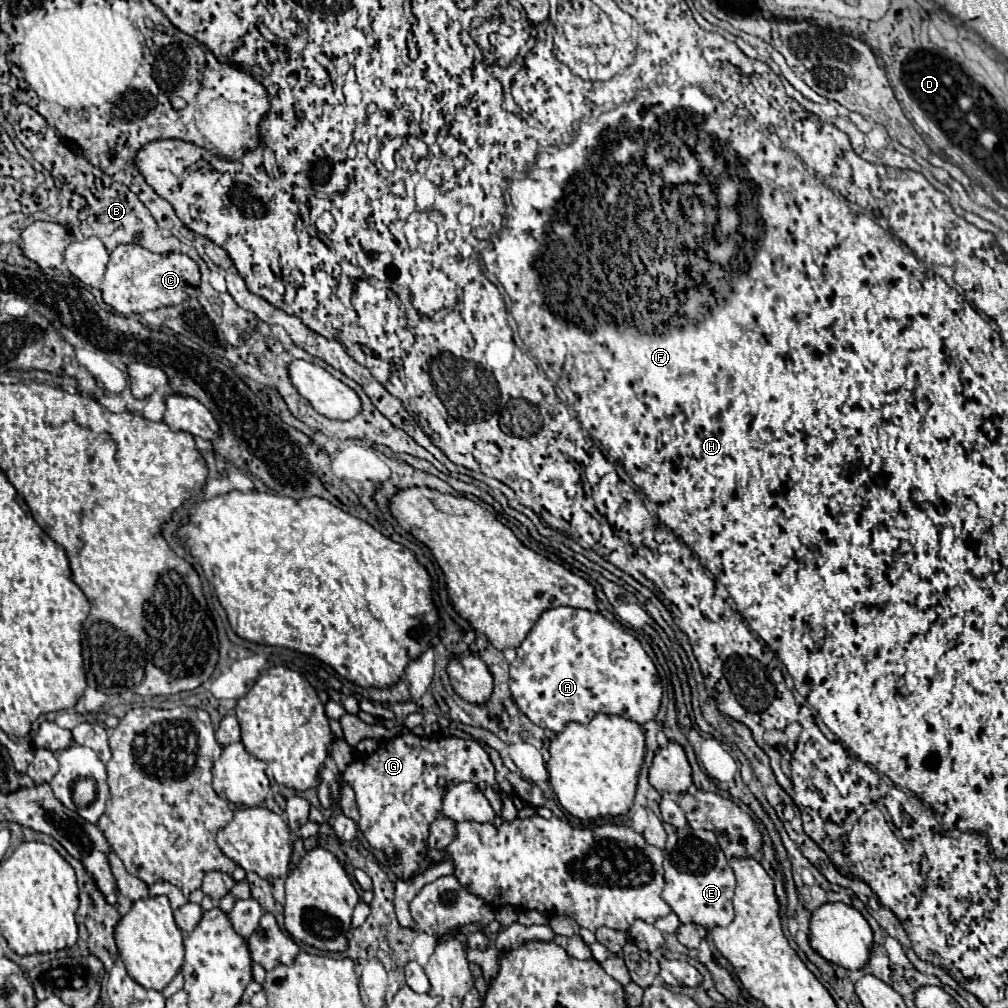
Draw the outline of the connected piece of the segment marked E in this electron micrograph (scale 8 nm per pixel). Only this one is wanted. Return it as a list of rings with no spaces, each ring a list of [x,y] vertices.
[[[686,826],[668,834],[664,850],[664,878],[666,886],[662,898],[684,924],[694,922],[712,930],[716,926],[728,926],[734,920],[732,896],[736,880],[714,832]]]

